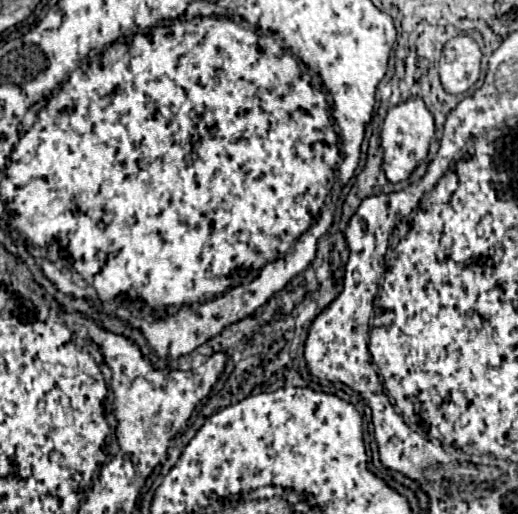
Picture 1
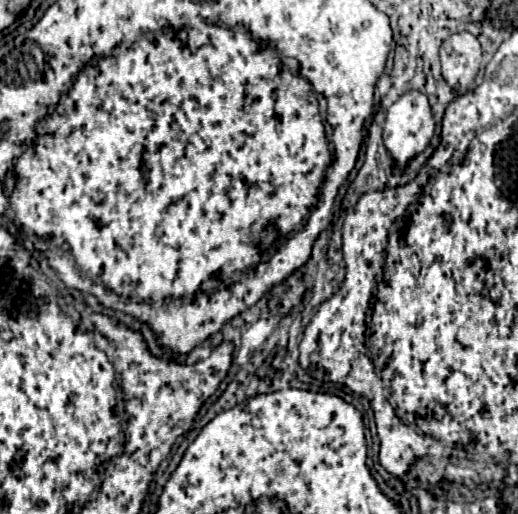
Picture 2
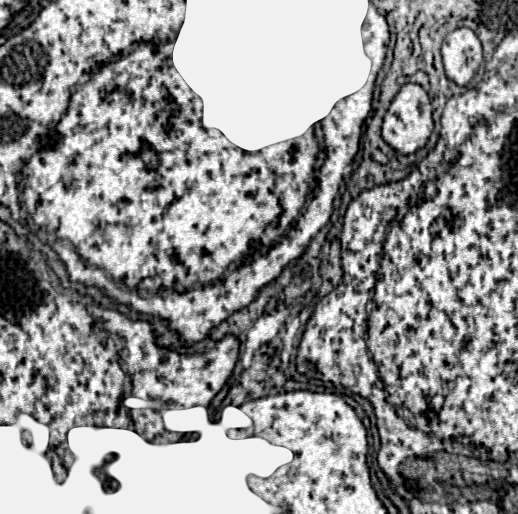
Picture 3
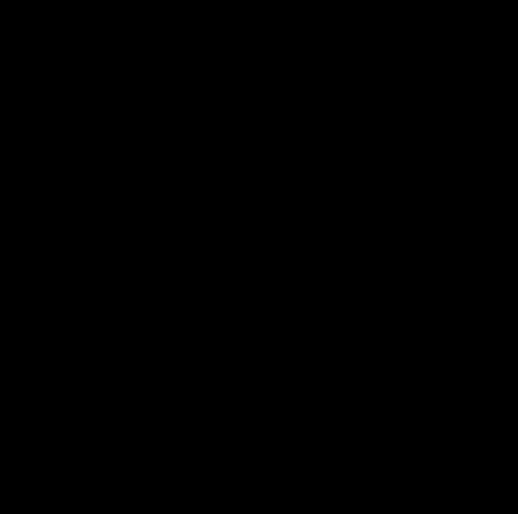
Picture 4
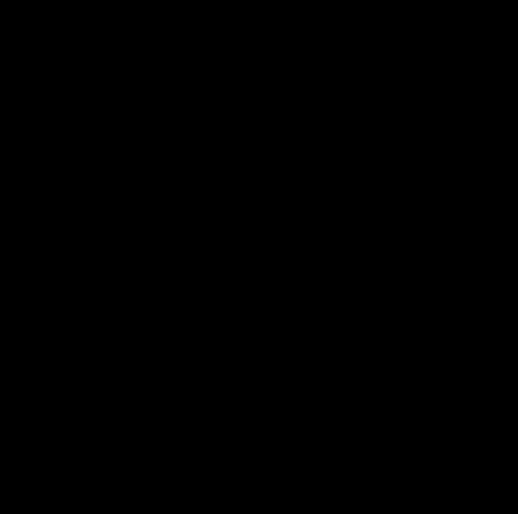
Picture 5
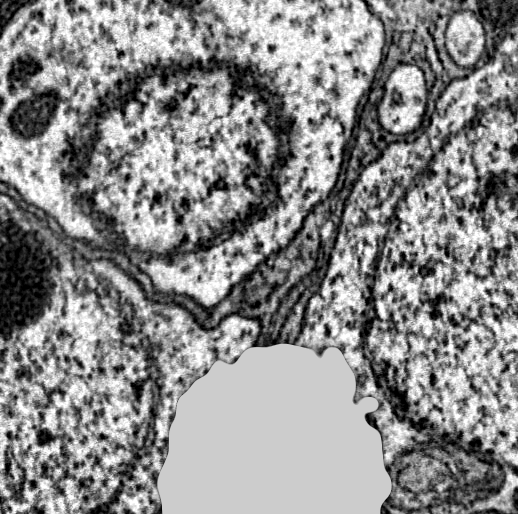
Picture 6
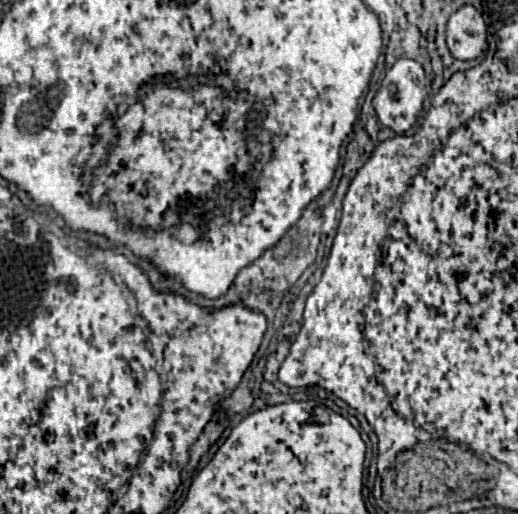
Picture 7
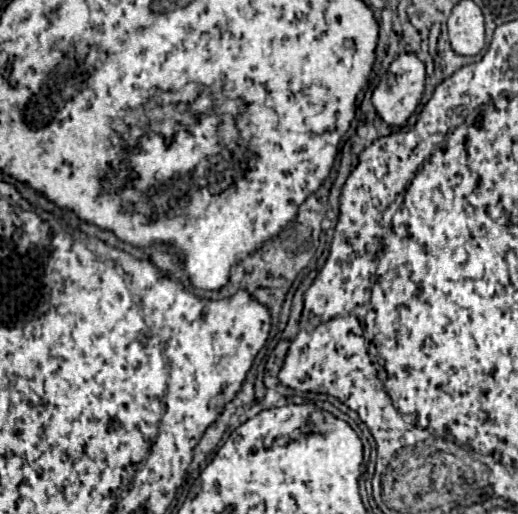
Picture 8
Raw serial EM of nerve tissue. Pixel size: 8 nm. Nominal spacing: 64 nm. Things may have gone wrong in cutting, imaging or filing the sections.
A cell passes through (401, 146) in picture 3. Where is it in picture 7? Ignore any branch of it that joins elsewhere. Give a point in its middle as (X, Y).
(404, 89)

